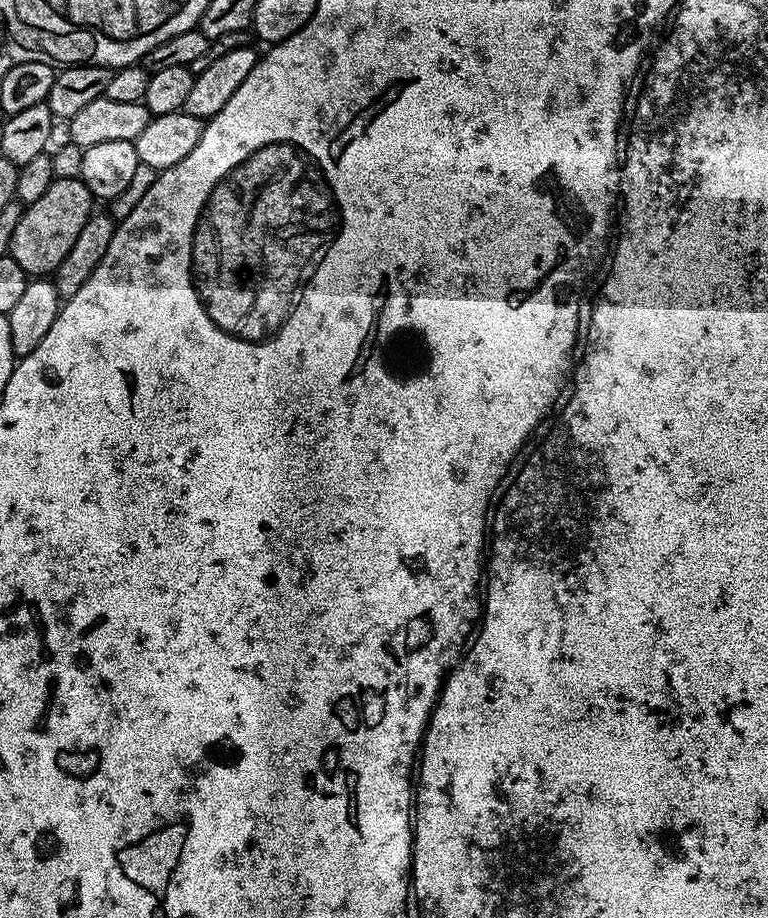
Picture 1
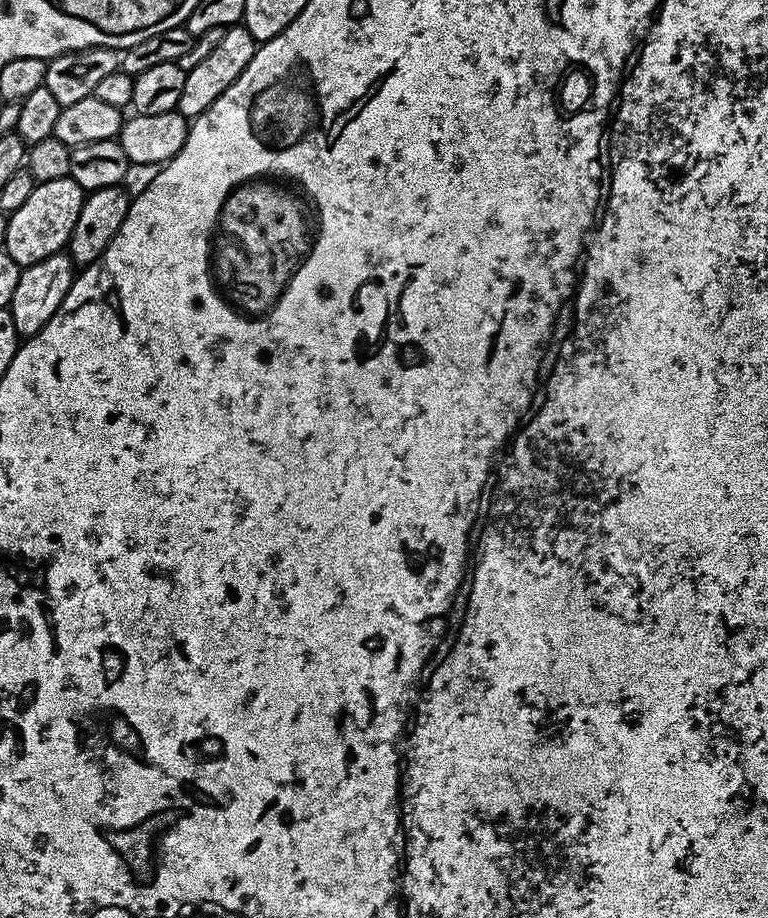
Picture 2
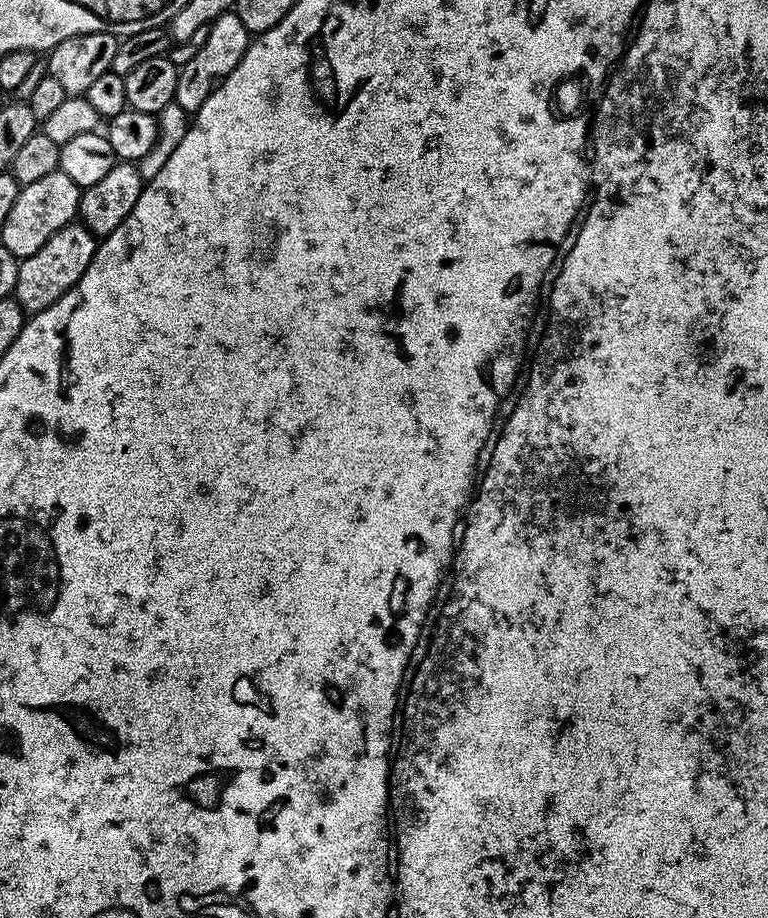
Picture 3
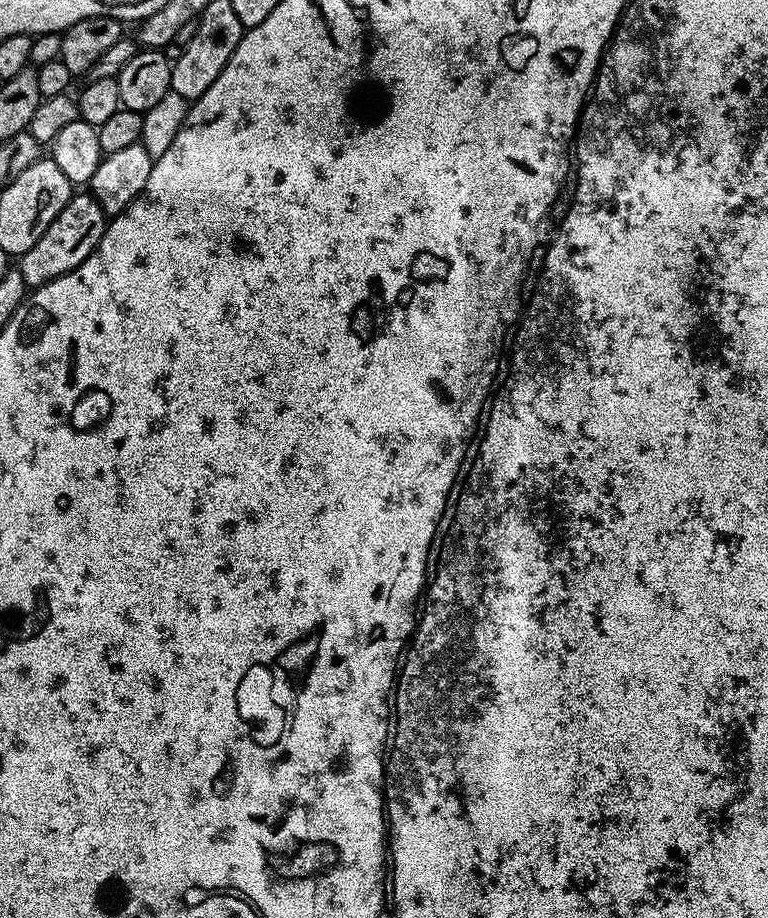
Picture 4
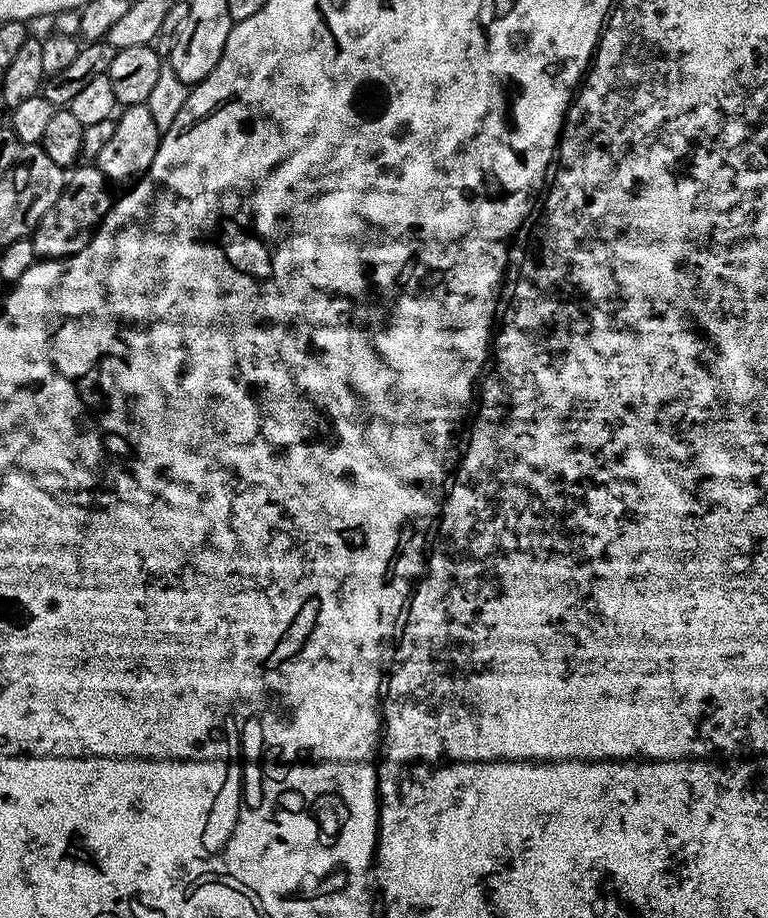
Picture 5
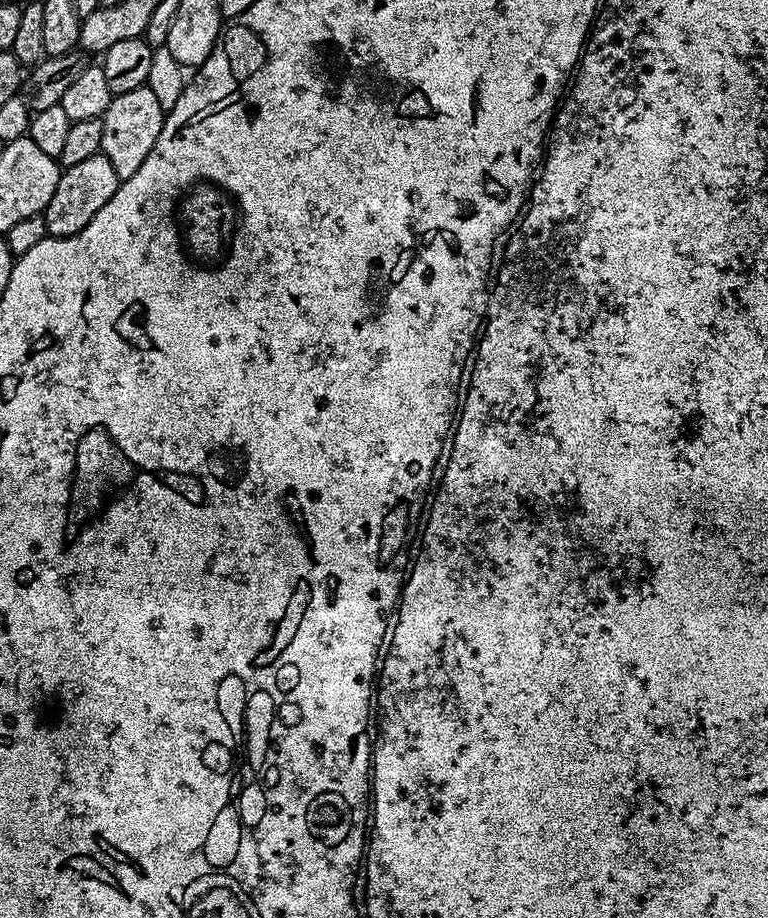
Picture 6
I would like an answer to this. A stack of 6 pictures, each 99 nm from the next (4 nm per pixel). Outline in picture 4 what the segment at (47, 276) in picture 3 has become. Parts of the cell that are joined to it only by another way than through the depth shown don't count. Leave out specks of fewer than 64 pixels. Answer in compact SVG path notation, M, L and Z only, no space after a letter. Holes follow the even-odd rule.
M77 191L62 206L62 211L58 213L58 218L46 226L46 234L26 250L26 254L19 257L18 271L22 274L25 285L29 289L41 288L43 284L50 283L54 278L82 266L86 258L90 258L92 251L98 246L106 227L106 217L102 206L92 197L91 191Z

